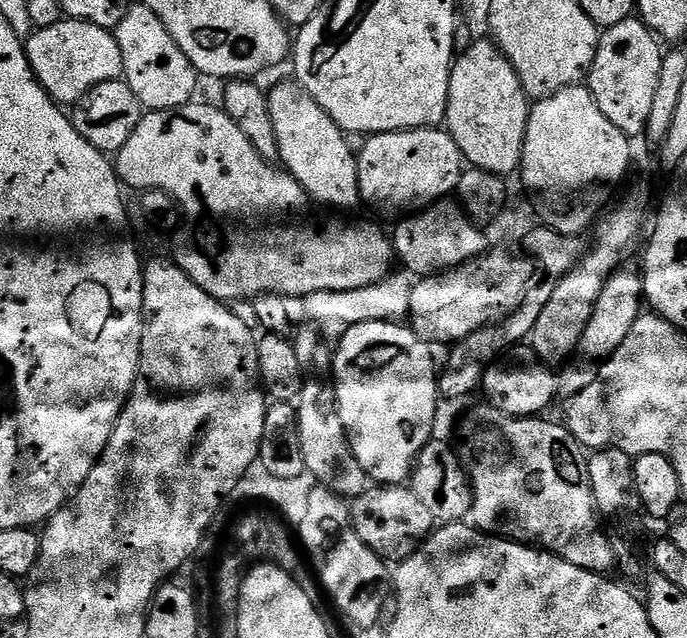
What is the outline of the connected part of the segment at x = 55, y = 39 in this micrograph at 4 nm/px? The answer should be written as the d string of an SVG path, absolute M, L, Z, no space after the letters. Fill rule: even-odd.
M62 18L54 26L35 29L32 35L27 37L26 47L28 61L38 78L38 82L51 94L53 100L61 106L79 105L91 88L111 80L119 80L124 74L122 50L118 50L115 35L109 29L94 26L85 20Z

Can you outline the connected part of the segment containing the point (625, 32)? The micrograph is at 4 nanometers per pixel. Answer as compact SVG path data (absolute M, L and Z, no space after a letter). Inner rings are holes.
M629 18L614 26L603 29L600 33L600 45L592 67L588 69L586 86L591 90L594 102L598 102L598 110L622 130L630 138L645 135L646 122L650 118L650 110L654 107L654 93L658 91L658 73L662 70L664 52L660 48L658 36L644 24L640 18Z

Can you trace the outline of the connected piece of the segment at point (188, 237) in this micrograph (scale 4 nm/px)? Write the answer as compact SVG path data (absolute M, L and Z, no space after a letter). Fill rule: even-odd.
M193 102L170 110L145 111L140 117L134 134L130 134L130 138L126 138L126 146L122 146L119 152L115 153L114 167L121 185L128 187L129 184L130 187L136 188L135 190L145 188L166 190L176 199L182 213L182 223L174 236L176 239L174 263L195 284L202 286L202 290L206 290L206 294L210 294L216 300L231 302L266 294L285 298L293 298L292 296L303 298L319 292L349 292L350 290L362 290L366 286L374 286L390 275L388 263L393 263L394 249L389 233L387 231L384 233L376 224L339 224L332 216L312 216L314 201L306 189L283 167L262 158L262 154L258 154L258 150L254 150L254 146L250 146L250 138L246 138L246 134L242 134L242 130L238 130L234 118L225 114L223 107L216 105L215 108L212 104Z

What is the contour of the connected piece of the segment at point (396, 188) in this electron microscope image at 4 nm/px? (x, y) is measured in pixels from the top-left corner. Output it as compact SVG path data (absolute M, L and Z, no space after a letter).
M443 127L409 128L406 132L378 132L369 135L362 150L356 156L356 173L360 198L365 205L377 208L388 216L403 217L413 210L423 210L457 191L460 186L460 174L466 164L462 159L454 138Z

